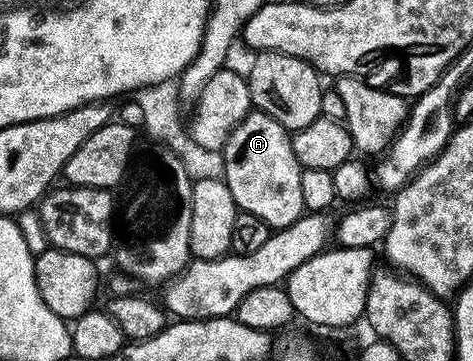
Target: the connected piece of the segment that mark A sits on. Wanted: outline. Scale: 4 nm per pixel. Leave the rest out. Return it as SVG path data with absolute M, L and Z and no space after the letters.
M251 111L249 117L232 133L224 154L224 182L241 214L260 217L260 221L275 232L296 225L307 214L302 186L304 168L296 157L291 132L286 131L280 121L268 117L263 111Z

